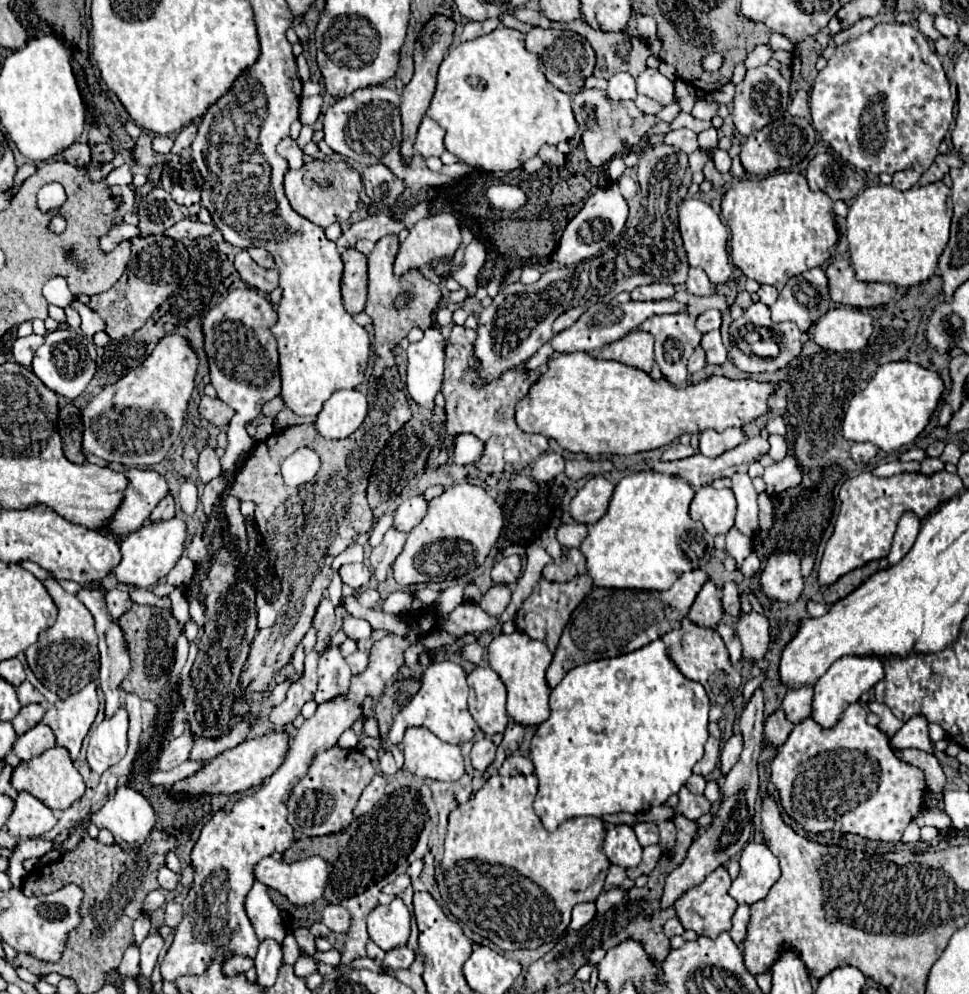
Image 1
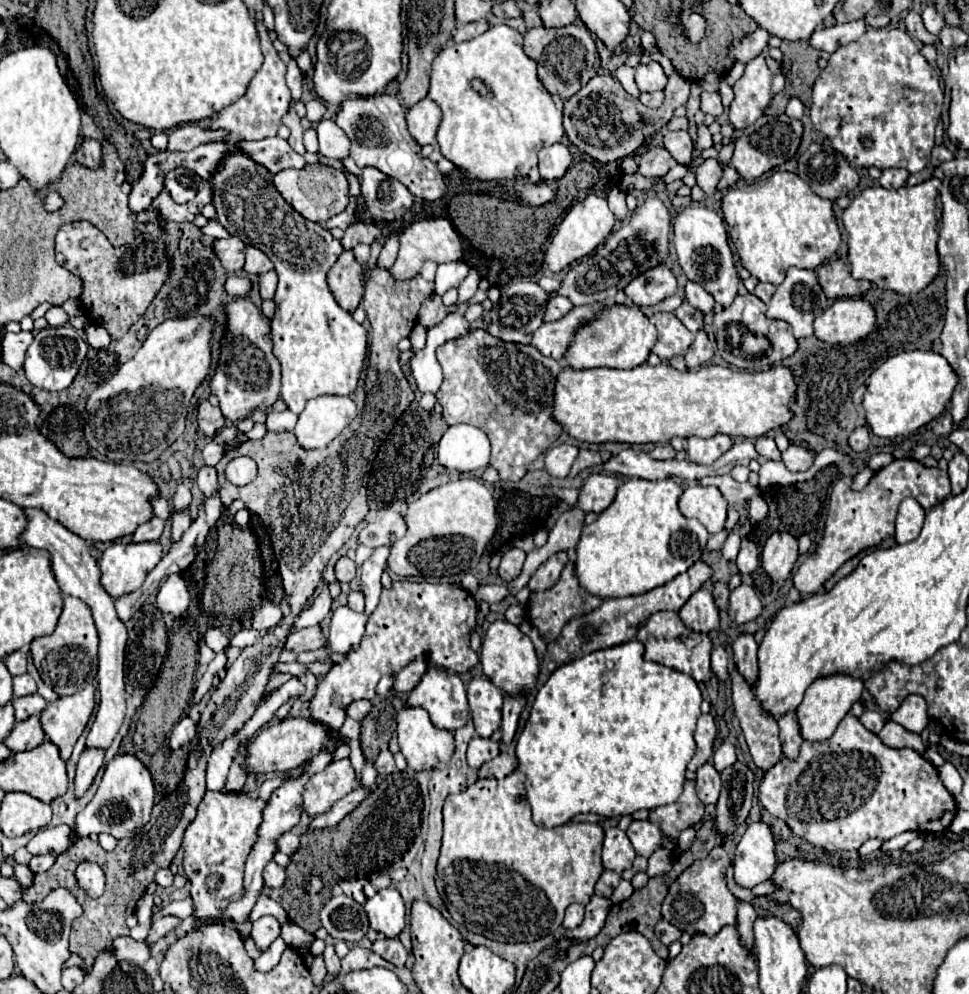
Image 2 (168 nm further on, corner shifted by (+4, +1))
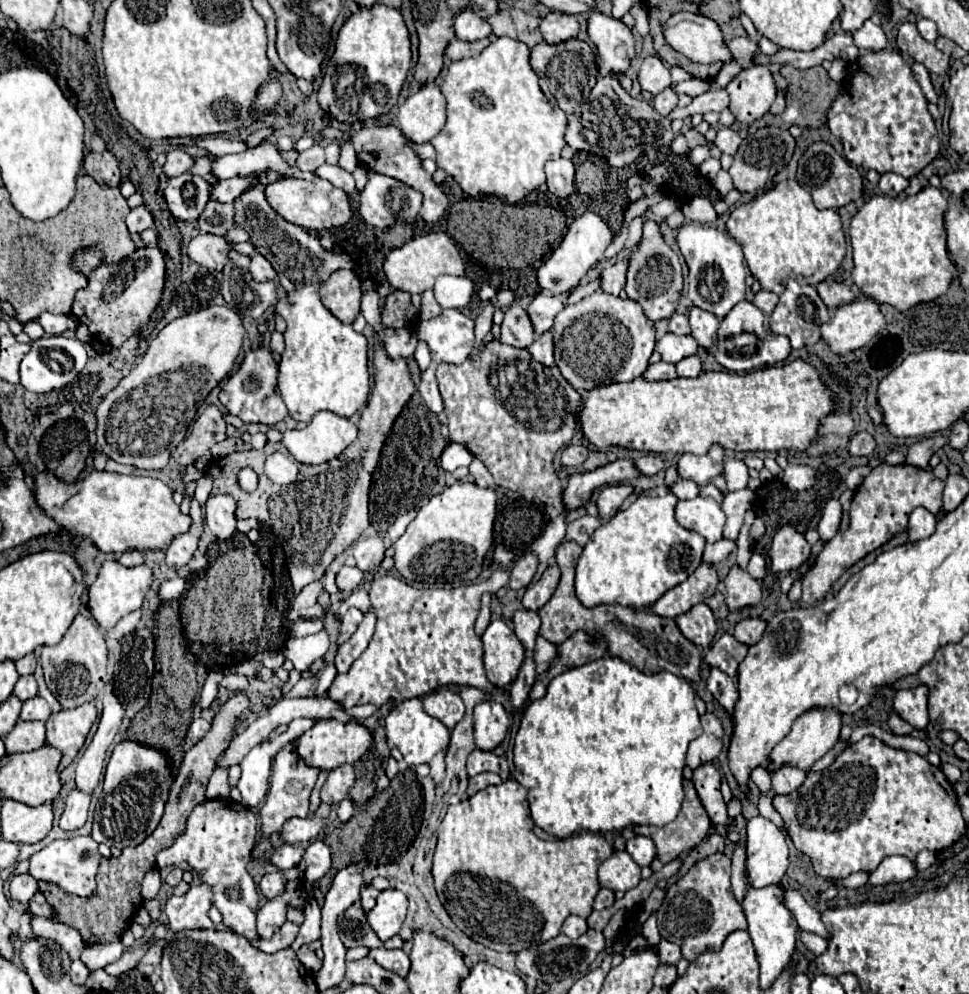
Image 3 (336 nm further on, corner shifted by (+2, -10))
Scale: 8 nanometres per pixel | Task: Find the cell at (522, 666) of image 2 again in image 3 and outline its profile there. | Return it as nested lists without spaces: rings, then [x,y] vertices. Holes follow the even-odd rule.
[[[492,621],[482,635],[486,677],[496,687],[508,687],[516,681],[526,659],[524,645],[504,621]]]

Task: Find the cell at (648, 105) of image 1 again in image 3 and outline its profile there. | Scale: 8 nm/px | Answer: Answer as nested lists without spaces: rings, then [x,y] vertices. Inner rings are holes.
[[[670,87],[664,89],[662,93],[658,93],[658,95],[654,97],[654,101],[652,101],[654,111],[660,113],[662,117],[668,117],[670,111],[672,111],[676,105],[678,105],[678,97],[676,97],[676,93],[674,93]]]

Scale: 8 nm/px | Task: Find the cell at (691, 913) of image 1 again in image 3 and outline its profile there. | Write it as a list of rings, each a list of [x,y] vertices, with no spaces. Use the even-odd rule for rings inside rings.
[[[714,853],[698,861],[668,889],[656,919],[660,935],[680,945],[688,961],[694,961],[704,951],[718,951],[732,931],[746,929],[744,911],[730,891],[730,859],[724,853]]]

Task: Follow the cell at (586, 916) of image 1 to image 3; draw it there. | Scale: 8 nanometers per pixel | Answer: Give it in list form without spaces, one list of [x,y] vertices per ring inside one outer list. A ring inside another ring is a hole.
[[[578,915],[568,917],[568,919],[564,921],[564,925],[562,925],[562,933],[564,933],[564,935],[568,935],[570,939],[576,939],[576,937],[584,935],[586,931],[588,931],[586,919],[582,919],[582,917],[578,917]]]

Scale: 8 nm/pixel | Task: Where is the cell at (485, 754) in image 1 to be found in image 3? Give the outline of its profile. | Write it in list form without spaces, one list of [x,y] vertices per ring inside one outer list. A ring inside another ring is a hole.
[[[474,749],[468,757],[468,777],[476,777],[478,773],[484,771],[494,771],[494,773],[502,773],[498,755],[494,755],[492,751],[482,751],[482,749]]]

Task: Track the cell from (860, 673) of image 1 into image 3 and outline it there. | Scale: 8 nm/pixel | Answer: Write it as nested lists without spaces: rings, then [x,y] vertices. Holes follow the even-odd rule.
[[[824,707],[824,709],[808,709],[806,713],[802,713],[796,721],[792,731],[772,749],[770,753],[770,769],[778,769],[778,765],[794,765],[800,769],[810,769],[820,757],[824,757],[834,743],[840,737],[840,729],[842,729],[842,715],[832,709],[832,707]]]

